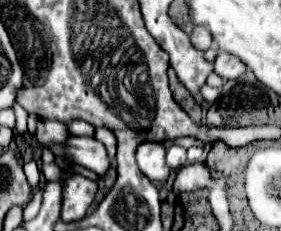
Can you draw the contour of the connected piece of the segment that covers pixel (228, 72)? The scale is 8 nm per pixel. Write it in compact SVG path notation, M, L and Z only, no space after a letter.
M222 51L214 61L214 71L224 79L238 79L246 71L246 65L238 57Z

